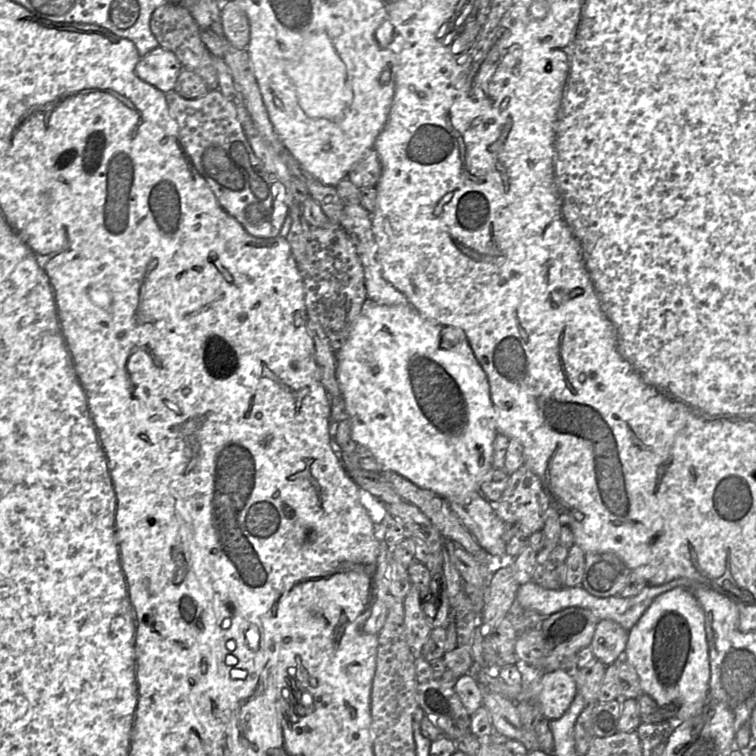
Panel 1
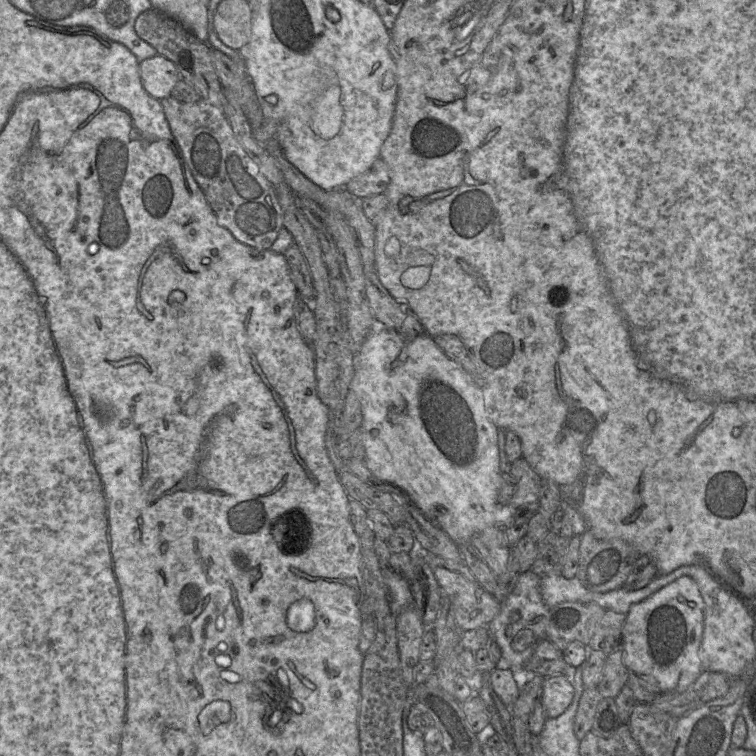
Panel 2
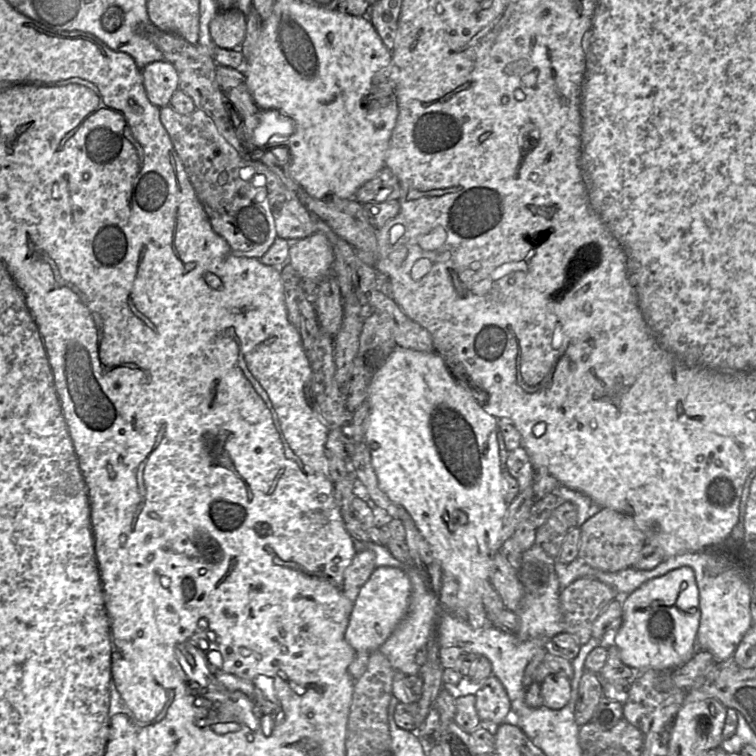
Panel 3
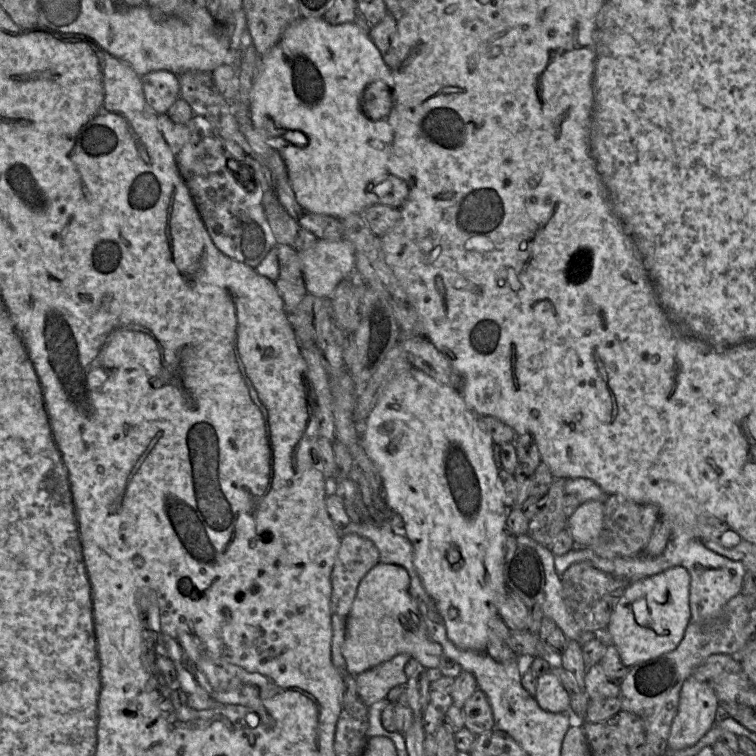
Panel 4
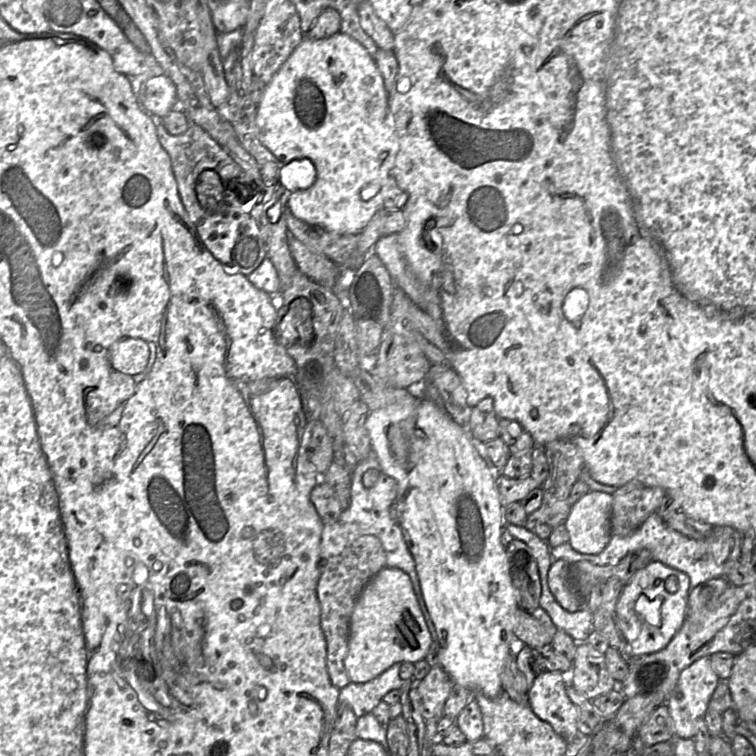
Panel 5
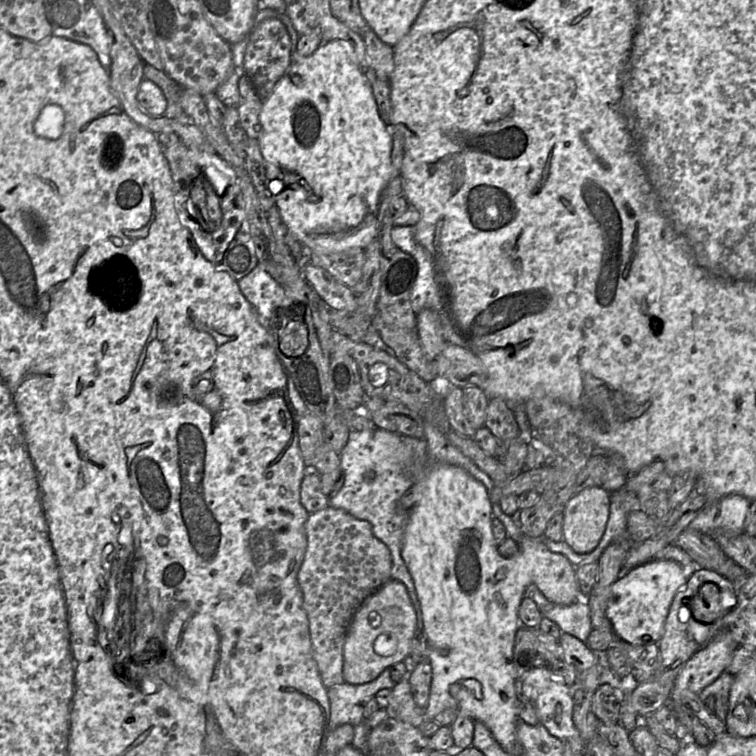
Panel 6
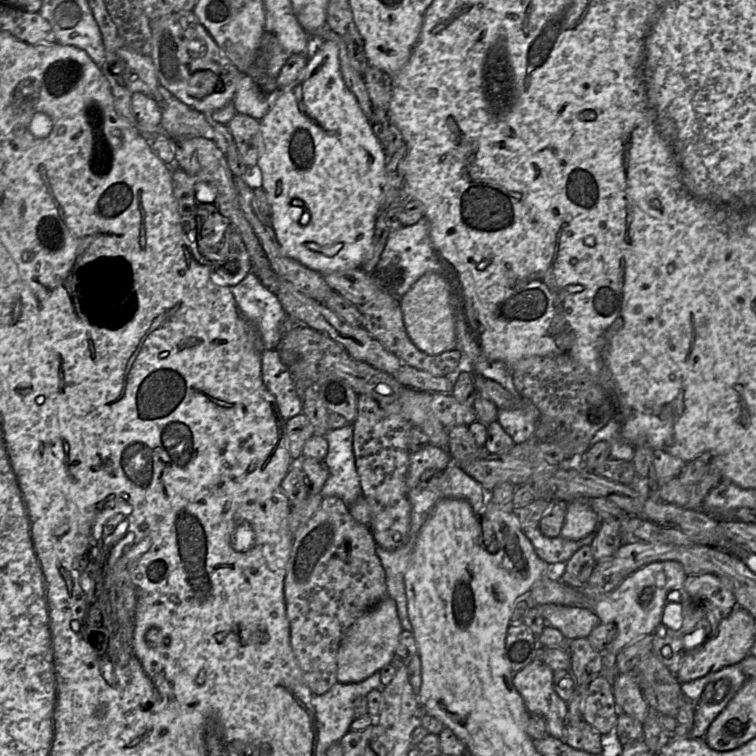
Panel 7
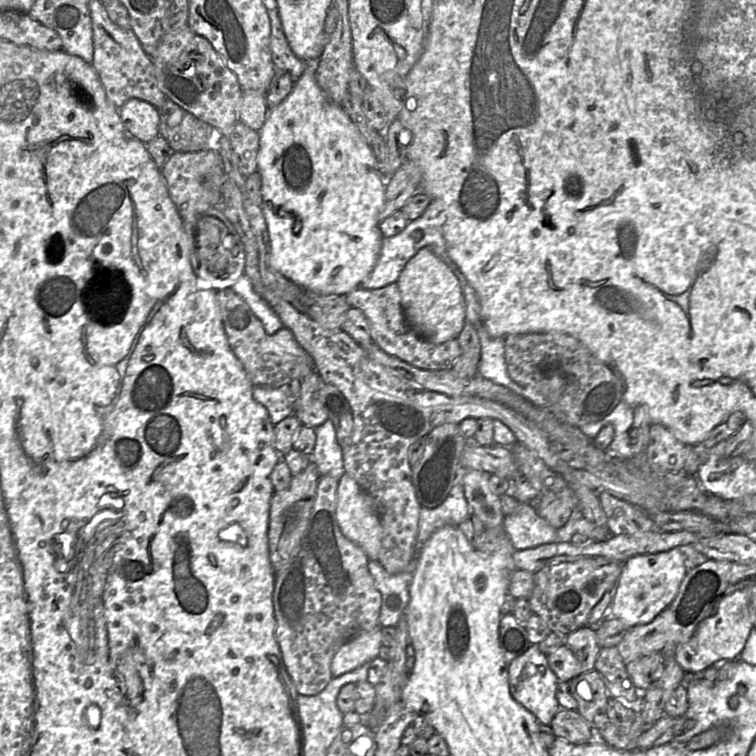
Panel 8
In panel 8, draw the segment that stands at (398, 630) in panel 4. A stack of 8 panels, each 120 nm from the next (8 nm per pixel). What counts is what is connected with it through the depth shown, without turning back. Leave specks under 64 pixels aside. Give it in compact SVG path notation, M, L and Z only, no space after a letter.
M382 627L360 633L348 640L334 655L331 662L333 677L339 677L378 658L382 646Z

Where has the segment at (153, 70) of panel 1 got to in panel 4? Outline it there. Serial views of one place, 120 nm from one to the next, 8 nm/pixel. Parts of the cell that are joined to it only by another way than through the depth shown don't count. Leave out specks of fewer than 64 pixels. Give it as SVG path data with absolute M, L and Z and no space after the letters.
M157 70L141 76L144 97L150 108L166 114L170 106L179 98L178 75L166 70Z

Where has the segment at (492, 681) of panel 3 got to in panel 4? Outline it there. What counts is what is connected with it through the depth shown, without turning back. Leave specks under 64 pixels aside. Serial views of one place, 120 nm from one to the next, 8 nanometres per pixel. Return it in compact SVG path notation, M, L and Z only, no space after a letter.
M477 689L463 706L465 728L476 736L484 734L495 727L493 713L488 698Z

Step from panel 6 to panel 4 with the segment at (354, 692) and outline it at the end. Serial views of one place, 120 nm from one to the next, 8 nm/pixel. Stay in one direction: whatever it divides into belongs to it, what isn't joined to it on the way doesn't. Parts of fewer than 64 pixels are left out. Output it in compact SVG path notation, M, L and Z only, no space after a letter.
M398 654L356 676L359 699L369 707L386 699L395 686L406 685L409 678L404 667L410 658L407 654Z

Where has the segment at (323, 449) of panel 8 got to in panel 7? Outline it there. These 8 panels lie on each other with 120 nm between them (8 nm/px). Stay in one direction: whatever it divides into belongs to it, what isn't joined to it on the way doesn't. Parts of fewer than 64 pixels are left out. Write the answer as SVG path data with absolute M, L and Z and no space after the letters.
M353 425L332 429L324 436L328 443L324 463L329 476L321 496L335 496L351 505L363 496L353 452Z

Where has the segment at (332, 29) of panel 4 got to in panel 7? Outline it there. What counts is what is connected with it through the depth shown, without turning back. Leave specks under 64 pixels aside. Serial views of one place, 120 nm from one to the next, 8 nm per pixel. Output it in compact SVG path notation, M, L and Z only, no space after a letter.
M332 40L314 43L317 46L297 79L278 90L270 109L260 120L257 165L283 254L324 275L362 268L369 258L376 218L384 202L386 157L356 97L344 83L338 43Z

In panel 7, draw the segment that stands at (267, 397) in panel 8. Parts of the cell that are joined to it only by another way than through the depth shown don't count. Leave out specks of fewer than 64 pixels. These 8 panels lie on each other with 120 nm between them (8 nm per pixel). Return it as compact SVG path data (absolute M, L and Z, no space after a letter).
M276 349L262 353L262 379L275 397L278 409L285 420L302 414L302 400L298 396L293 378L280 359Z

